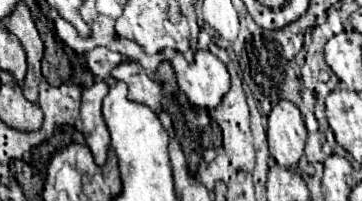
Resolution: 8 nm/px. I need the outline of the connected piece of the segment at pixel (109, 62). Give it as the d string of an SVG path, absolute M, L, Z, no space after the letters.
M94 48L90 52L86 52L86 62L88 62L88 68L90 72L104 80L108 86L114 86L116 80L110 76L112 68L116 68L120 62L122 62L122 56L118 52L112 52L108 48Z

